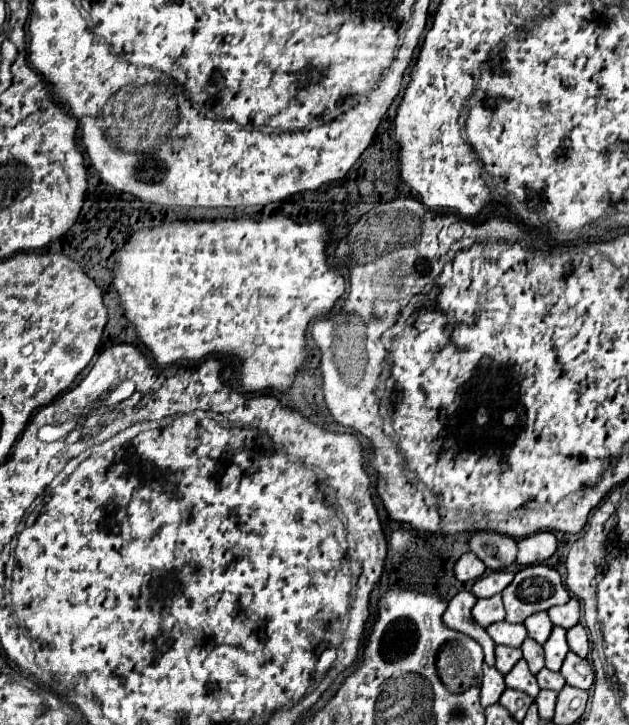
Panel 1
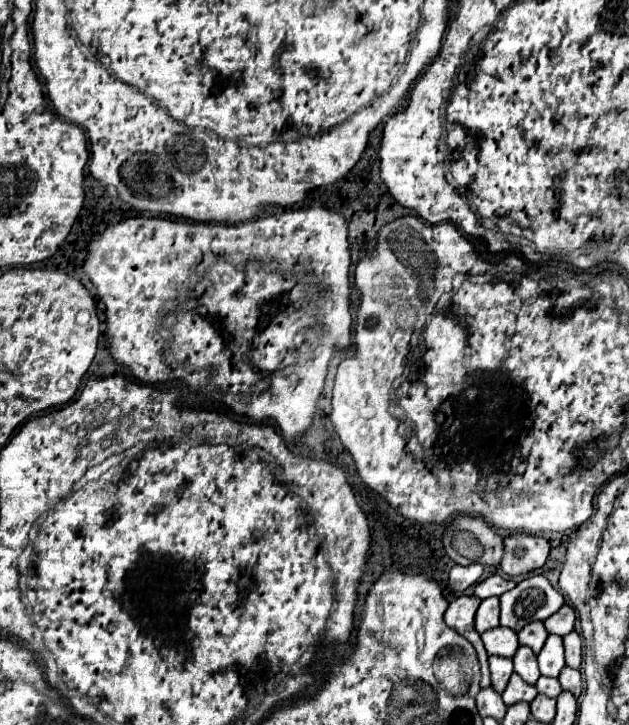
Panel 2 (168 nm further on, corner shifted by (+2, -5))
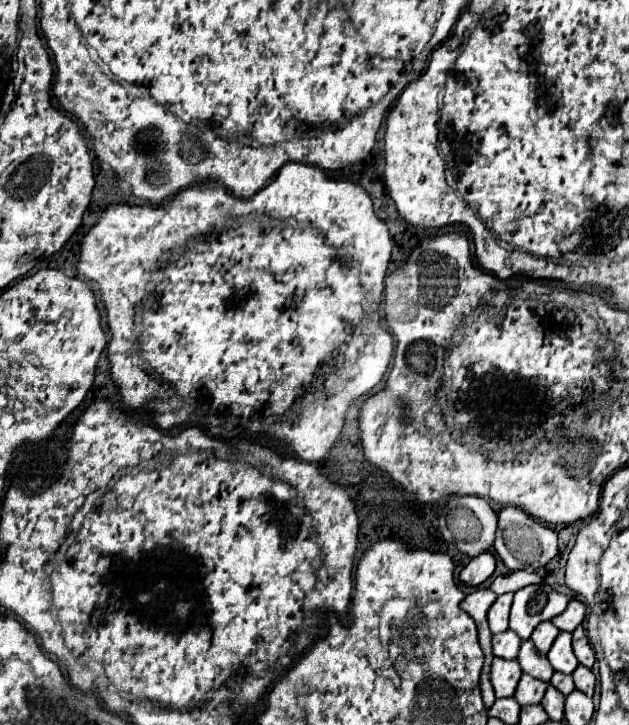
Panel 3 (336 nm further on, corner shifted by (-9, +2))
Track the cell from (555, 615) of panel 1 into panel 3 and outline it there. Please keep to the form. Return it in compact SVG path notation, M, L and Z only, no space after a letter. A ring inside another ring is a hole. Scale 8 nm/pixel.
M573 599L573 601L569 601L567 609L551 621L561 631L575 631L575 627L579 627L583 623L583 619L585 619L585 605L577 599Z

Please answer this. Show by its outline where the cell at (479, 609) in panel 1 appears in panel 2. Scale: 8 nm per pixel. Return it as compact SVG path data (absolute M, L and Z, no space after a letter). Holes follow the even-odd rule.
M498 598L482 600L482 604L476 612L476 630L482 634L486 630L496 628L498 626L498 614L500 614L500 600Z

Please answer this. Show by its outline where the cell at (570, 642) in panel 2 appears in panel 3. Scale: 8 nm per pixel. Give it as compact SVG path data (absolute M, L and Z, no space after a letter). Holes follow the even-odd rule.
M577 627L577 629L573 631L573 651L575 651L575 655L577 655L577 659L579 659L581 665L593 667L593 663L595 663L595 653L593 653L593 649L591 649L591 645L589 645L589 639L587 639L583 627Z

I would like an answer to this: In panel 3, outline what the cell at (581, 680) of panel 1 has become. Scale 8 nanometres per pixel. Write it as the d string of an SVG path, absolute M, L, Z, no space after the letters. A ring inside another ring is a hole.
M579 665L579 667L573 671L573 679L575 679L575 687L577 687L579 691L587 693L589 697L593 695L593 691L595 691L595 675L593 675L591 669Z

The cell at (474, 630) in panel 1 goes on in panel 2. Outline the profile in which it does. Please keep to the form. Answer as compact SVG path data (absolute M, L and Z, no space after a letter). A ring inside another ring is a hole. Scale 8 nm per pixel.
M460 596L460 598L450 602L450 606L444 614L444 620L450 628L454 628L458 634L462 634L464 638L468 638L474 644L474 648L478 652L478 658L480 658L480 672L482 672L480 688L488 688L490 686L488 654L486 654L486 648L482 644L480 634L474 628L474 614L476 614L478 606L480 606L480 600L476 596Z

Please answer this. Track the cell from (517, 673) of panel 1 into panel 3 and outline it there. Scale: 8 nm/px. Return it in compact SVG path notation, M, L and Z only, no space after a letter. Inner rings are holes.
M523 673L521 675L521 681L519 681L517 689L515 689L515 699L519 701L519 705L535 705L535 703L541 703L541 699L545 695L545 689L547 689L547 683L537 681L531 675Z

